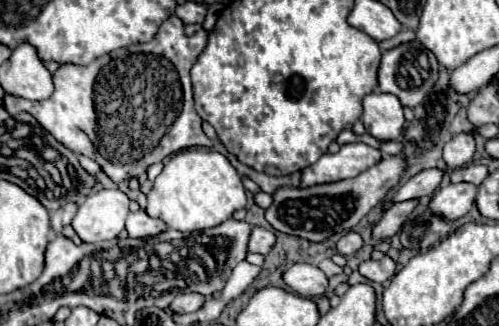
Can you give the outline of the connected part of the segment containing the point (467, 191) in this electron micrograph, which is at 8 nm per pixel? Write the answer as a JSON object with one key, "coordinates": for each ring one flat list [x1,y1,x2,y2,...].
{"coordinates":[[461,182,461,184,449,184,445,188,439,188,431,202,429,202,429,210,431,214,445,218,447,222,455,222,459,218,463,218,475,200,475,186]]}

